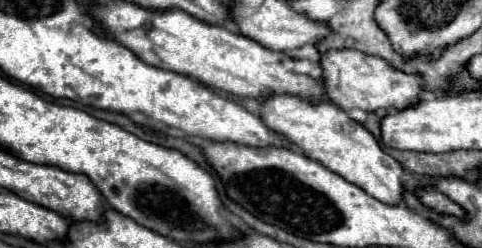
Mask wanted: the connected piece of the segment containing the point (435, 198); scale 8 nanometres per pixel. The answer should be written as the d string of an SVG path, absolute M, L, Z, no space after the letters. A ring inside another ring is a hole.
M418 189L416 193L418 193L418 197L422 199L422 203L424 203L426 207L432 207L432 209L438 211L438 213L448 213L448 215L464 217L462 207L456 205L456 203L452 203L446 195L442 195L442 193L434 191L434 189Z

